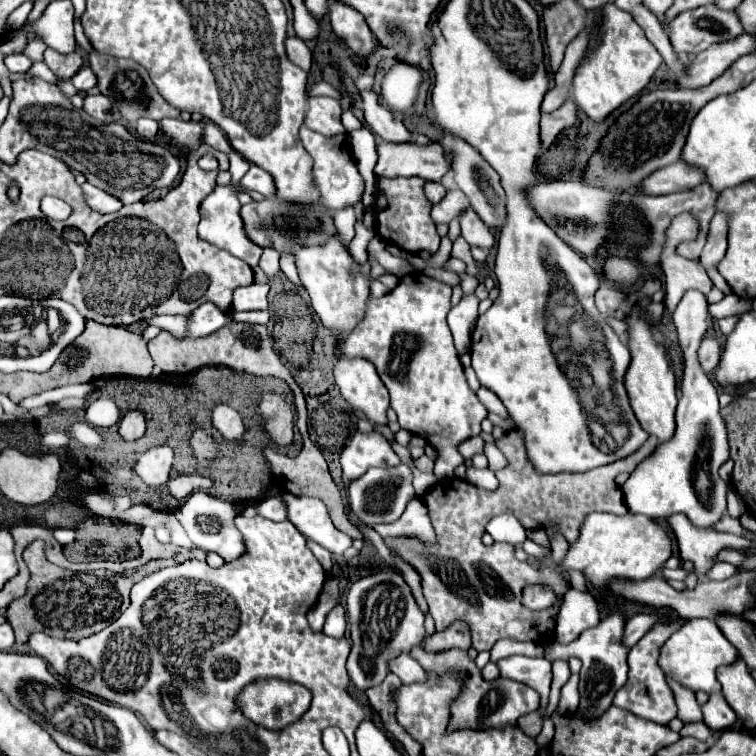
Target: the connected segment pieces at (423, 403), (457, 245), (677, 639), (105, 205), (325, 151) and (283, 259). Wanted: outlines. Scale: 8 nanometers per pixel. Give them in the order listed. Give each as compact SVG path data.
M410 272L398 282L394 290L390 290L382 298L370 298L366 318L354 328L354 332L348 336L344 344L348 356L368 358L376 366L382 382L390 392L390 406L398 416L400 428L416 436L422 436L436 450L434 474L440 481L454 478L456 467L464 464L458 446L464 440L478 436L482 432L480 424L488 416L488 410L470 390L464 376L464 368L458 360L458 352L452 344L452 332L446 324L446 314L450 310L450 296L452 288L448 284L442 284L420 272Z
M462 236L454 242L454 258L460 258L460 260L466 262L466 266L468 266L466 272L468 274L476 274L476 262L474 262L474 258L470 254L470 246L464 242Z
M696 618L684 622L684 626L680 626L660 650L660 668L664 670L664 674L670 674L674 680L678 680L680 684L684 684L694 692L704 690L706 694L720 692L720 684L716 680L716 668L730 666L736 660L738 660L738 650L726 640L718 624L708 618Z
M88 182L82 186L82 190L84 190L86 198L88 198L88 204L100 213L113 213L122 206L122 202L116 196L112 196L112 194L108 194L108 192L104 192L104 190L88 184Z
M302 126L300 138L302 138L302 144L304 144L306 152L314 158L314 178L318 182L318 188L322 192L322 202L326 204L326 208L340 210L340 208L356 206L358 202L362 202L364 178L360 176L360 172L356 168L356 160L354 160L354 154L350 150L348 136L326 138L326 136L322 136L318 132L312 132L306 126Z
M282 252L282 256L280 256L280 270L282 270L294 284L300 284L300 278L298 278L298 272L296 272L296 266L294 266L294 256L292 256L292 254Z

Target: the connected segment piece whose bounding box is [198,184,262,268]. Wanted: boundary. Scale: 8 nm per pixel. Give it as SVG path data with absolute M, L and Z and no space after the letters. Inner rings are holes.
M228 184L228 186L216 186L216 190L202 202L200 214L202 214L202 222L198 226L198 234L200 238L204 238L210 244L216 244L222 250L234 252L234 256L242 258L244 262L248 262L252 268L258 266L258 260L262 256L262 248L254 246L246 232L244 232L244 224L240 218L240 208L238 208L238 186Z

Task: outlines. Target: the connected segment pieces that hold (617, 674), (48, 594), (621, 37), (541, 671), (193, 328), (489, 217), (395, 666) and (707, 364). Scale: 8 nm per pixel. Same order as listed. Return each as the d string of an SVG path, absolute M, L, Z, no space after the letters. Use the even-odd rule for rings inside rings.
M622 610L610 612L606 618L598 622L598 626L582 632L578 640L572 644L558 644L554 642L550 648L544 648L546 658L564 658L564 656L578 656L582 660L582 670L580 670L580 708L586 712L586 716L600 716L606 712L612 704L612 698L618 688L626 684L626 674L628 674L628 648L624 646L624 624L626 624L626 614Z
M42 540L32 542L24 550L24 562L32 572L28 590L6 610L6 618L14 628L16 642L20 644L24 644L30 634L40 628L50 636L68 640L80 640L104 630L130 606L130 588L140 578L132 574L116 574L112 570L70 572L58 568L46 560Z
M610 2L600 10L598 18L598 34L602 36L602 44L596 50L588 52L588 56L580 62L572 82L576 104L594 122L606 120L624 102L640 96L658 66L662 64L662 56L650 44L638 22L628 12L618 10Z
M508 656L496 662L500 668L500 676L502 678L510 678L516 682L522 682L534 690L538 690L541 696L540 708L546 708L550 693L550 682L552 682L552 668L550 662L546 658L528 658L528 656Z
M206 302L198 306L190 316L158 315L145 322L168 330L170 334L174 334L174 338L198 338L198 336L212 334L220 326L232 322L232 314Z
M458 136L452 138L454 138L454 146L450 148L450 164L456 174L458 188L466 194L470 208L484 220L486 226L502 228L506 222L506 196L504 196L504 188L500 186L500 176L494 172L494 168L490 168L490 164L486 164L486 160L482 160L478 150L474 150Z
M400 654L390 662L390 670L404 682L404 684L416 684L426 680L424 668L410 656L410 654Z
M706 336L698 348L698 362L704 372L712 372L720 360L720 342L716 338Z

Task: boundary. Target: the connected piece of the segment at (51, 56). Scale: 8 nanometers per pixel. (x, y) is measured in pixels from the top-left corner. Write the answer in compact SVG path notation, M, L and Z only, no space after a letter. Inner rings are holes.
M46 48L44 52L44 62L46 66L62 80L72 78L82 66L84 66L84 56L80 52L72 52L72 54L60 54L52 48Z

